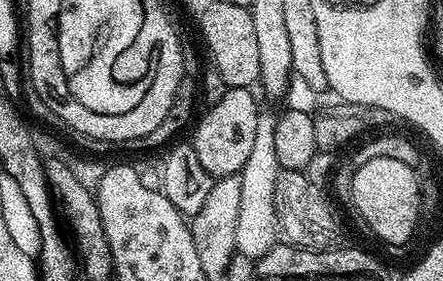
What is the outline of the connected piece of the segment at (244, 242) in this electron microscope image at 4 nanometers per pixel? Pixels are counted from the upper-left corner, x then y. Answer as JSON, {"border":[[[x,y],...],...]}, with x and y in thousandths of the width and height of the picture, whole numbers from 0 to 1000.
{"border":[[[582,423],[576,463],[576,520],[567,562],[558,562],[553,594],[540,623],[549,655],[549,708],[540,715],[540,819],[535,822],[535,893],[549,911],[587,918],[603,907],[628,865],[625,751],[621,747],[621,648],[625,623],[639,609],[630,562],[621,562],[619,431]]]}

